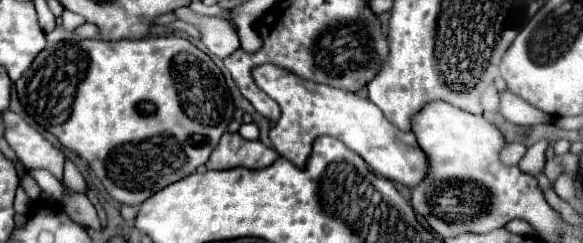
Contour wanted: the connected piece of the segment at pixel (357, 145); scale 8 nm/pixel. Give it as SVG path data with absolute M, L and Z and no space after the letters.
M260 64L252 68L252 78L256 86L264 90L272 100L276 100L282 110L280 120L270 130L270 142L274 150L298 168L304 166L314 138L334 136L342 140L350 150L360 154L368 162L368 166L384 178L402 182L412 188L420 182L420 178L426 176L424 170L428 170L428 160L418 146L416 136L392 126L384 118L382 110L376 108L368 98L362 98L348 90L332 88L328 84L308 82L274 64Z

